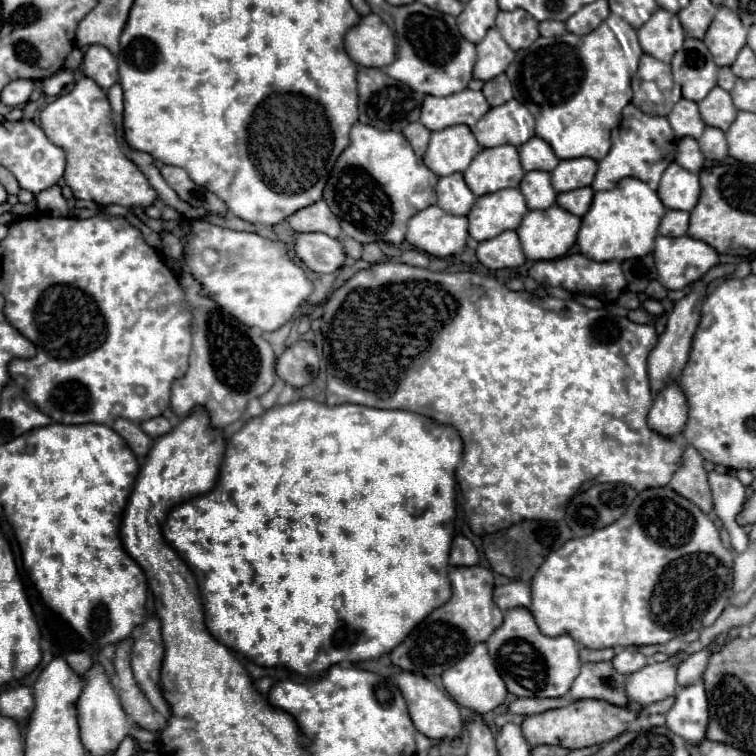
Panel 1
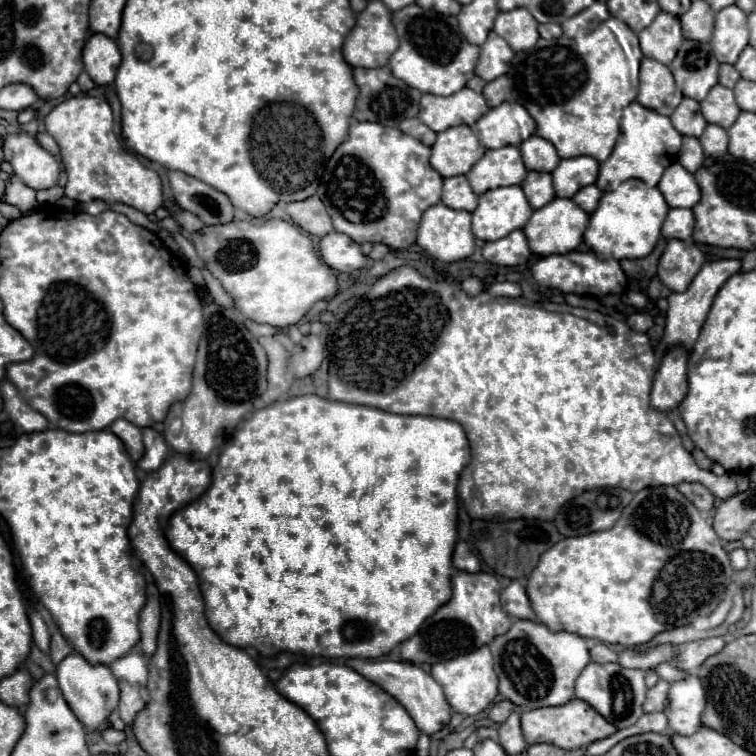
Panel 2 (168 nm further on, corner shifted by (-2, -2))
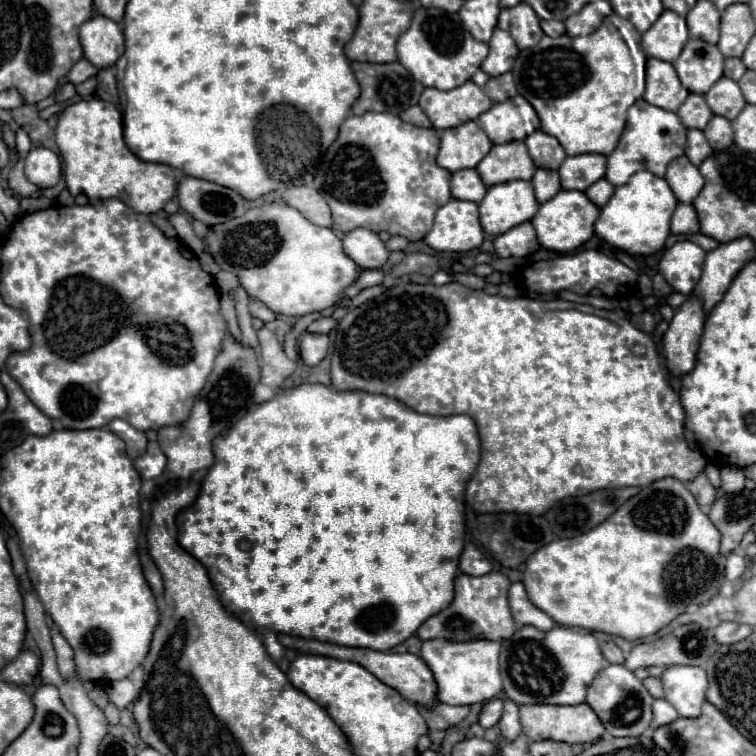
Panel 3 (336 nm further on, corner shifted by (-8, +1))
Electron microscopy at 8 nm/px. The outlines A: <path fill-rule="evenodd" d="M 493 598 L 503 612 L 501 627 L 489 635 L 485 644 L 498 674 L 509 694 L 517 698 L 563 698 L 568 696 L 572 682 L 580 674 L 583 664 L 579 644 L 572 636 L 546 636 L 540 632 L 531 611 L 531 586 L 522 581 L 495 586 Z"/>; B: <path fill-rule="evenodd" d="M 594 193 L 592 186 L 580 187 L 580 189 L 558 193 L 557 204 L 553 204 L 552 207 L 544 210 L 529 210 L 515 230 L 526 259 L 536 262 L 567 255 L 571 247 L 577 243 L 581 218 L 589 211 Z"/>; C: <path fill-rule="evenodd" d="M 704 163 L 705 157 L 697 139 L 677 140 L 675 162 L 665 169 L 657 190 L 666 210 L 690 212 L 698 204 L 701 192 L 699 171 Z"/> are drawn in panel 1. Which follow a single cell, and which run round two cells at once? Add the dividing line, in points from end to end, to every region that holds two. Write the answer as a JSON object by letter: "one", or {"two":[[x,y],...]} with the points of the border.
{"A":{"two":[[528,609],[524,606],[516,606],[503,612]]},"B":{"two":[[556,204],[559,204],[580,218]]},"C":{"two":[[674,162],[686,169],[698,174]]}}

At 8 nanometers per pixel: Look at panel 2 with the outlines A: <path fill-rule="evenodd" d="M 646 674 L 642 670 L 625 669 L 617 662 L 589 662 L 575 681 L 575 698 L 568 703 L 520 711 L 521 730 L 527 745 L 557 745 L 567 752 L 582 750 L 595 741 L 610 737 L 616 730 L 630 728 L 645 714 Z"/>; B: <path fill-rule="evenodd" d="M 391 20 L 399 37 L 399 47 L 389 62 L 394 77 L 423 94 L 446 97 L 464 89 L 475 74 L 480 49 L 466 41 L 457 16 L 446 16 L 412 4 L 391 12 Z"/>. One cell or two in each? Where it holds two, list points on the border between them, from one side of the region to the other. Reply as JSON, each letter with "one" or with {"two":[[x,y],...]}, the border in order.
{"A":{"two":[[575,698],[579,698],[593,706],[617,729]]},"B":"one"}

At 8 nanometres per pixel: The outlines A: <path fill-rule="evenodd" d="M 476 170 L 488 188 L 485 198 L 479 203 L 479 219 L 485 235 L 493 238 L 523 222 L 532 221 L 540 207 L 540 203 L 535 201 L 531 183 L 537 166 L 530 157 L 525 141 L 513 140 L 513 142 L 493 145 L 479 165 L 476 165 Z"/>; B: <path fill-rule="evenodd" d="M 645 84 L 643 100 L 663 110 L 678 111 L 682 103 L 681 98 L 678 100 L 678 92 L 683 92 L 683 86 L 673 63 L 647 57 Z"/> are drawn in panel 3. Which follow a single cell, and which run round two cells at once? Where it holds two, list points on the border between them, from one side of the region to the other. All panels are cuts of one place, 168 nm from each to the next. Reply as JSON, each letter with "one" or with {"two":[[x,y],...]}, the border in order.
{"A":{"two":[[530,181],[513,179],[491,185],[488,188]]},"B":"one"}

